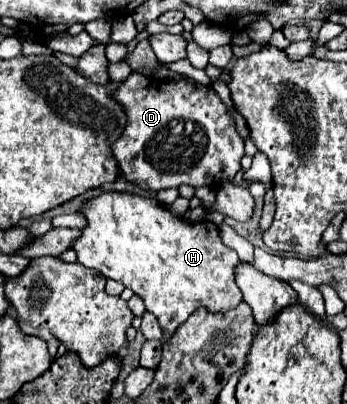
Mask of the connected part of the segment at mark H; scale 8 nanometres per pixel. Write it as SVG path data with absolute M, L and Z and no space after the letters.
M102 191L98 197L84 201L80 213L86 217L86 227L72 243L78 263L96 269L106 279L114 279L124 283L124 287L130 287L138 297L144 299L146 309L158 317L158 323L166 335L172 335L198 307L208 307L210 311L228 311L242 301L242 293L234 277L234 269L238 267L240 259L234 249L222 243L216 223L188 223L182 217L172 215L156 197L140 197L122 191Z

